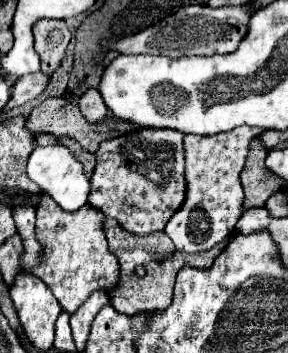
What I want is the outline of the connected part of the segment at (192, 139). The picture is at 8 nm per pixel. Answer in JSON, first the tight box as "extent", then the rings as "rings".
{"extent":[164,125,262,253],"rings":[[[244,125],[212,137],[202,137],[202,135],[184,137],[188,191],[180,211],[172,215],[172,219],[164,229],[168,237],[174,241],[178,251],[184,251],[184,253],[208,251],[234,231],[236,219],[240,219],[240,215],[244,213],[244,207],[242,207],[244,193],[240,183],[240,171],[244,169],[250,141],[258,133],[262,133],[262,129]]]}

